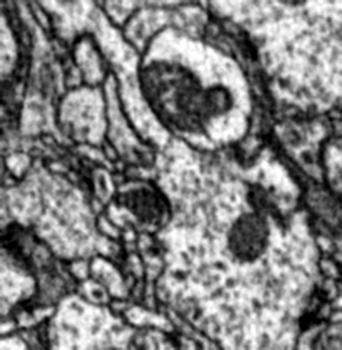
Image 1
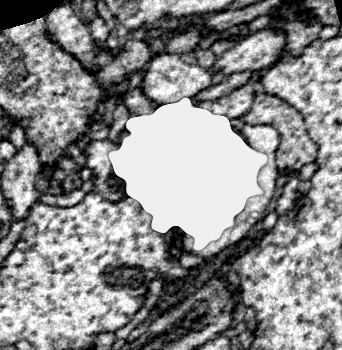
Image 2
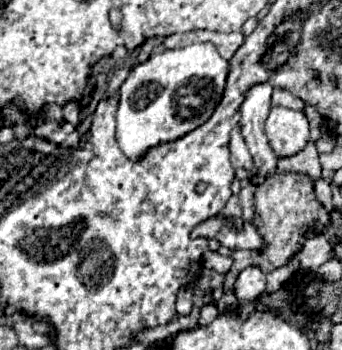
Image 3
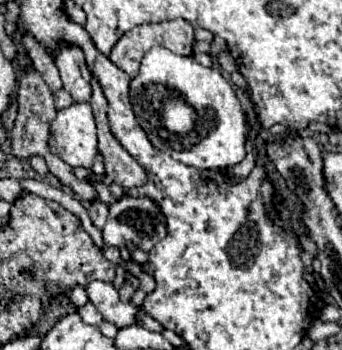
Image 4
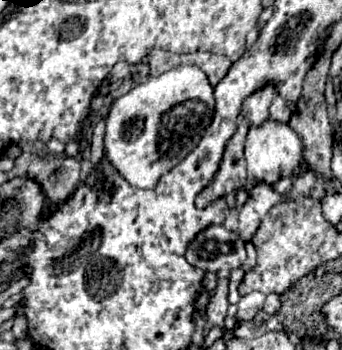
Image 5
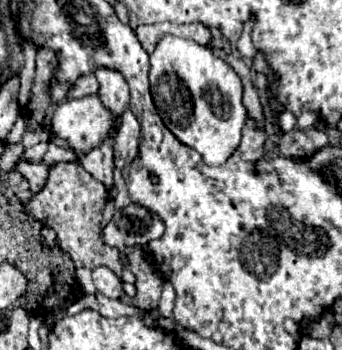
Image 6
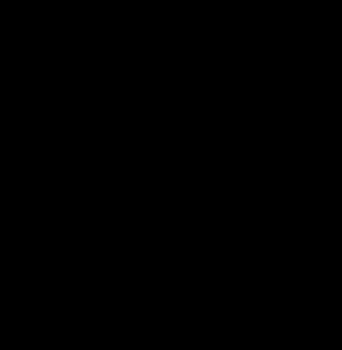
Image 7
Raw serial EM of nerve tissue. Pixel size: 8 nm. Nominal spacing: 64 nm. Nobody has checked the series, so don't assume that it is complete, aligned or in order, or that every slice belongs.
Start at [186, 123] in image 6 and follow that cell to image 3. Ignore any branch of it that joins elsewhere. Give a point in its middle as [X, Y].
[176, 91]

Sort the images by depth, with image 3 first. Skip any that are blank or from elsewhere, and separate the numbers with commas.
3, 6, 5, 1, 4, 2

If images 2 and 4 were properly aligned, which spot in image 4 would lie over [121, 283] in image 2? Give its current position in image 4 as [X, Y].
[252, 242]

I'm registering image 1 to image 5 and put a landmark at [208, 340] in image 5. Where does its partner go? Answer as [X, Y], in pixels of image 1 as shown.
[149, 304]

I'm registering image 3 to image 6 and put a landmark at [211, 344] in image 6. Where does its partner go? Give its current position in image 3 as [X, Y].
[142, 348]

